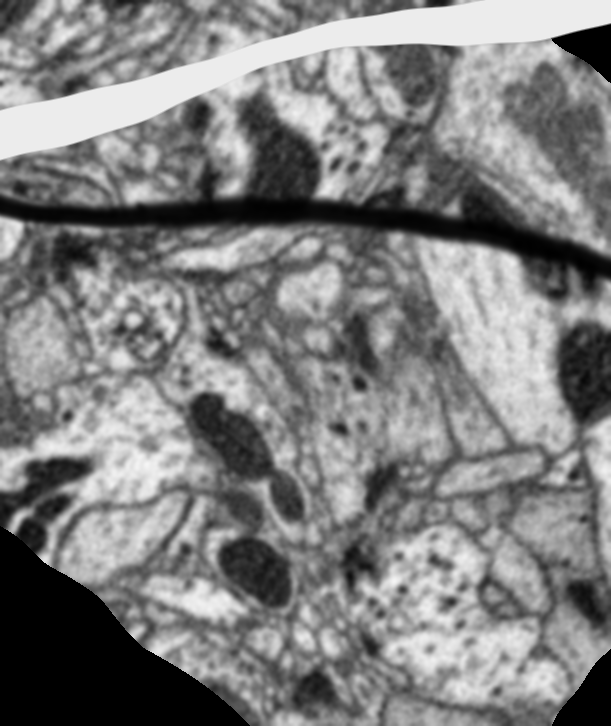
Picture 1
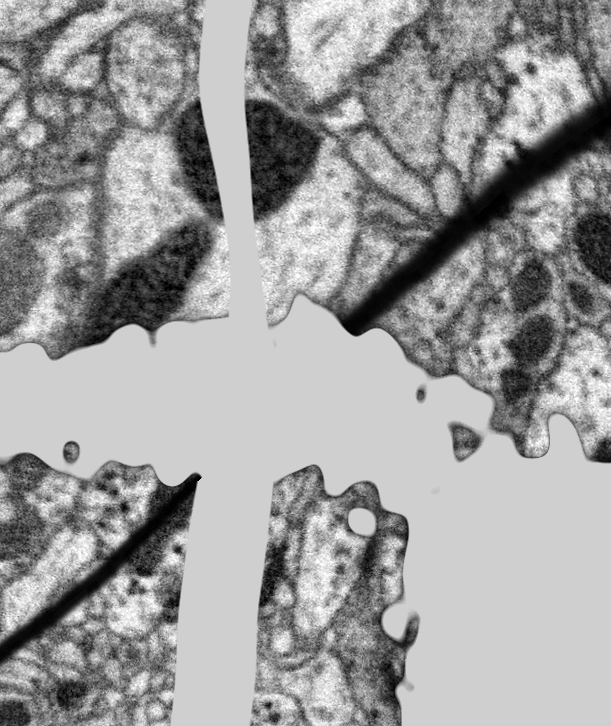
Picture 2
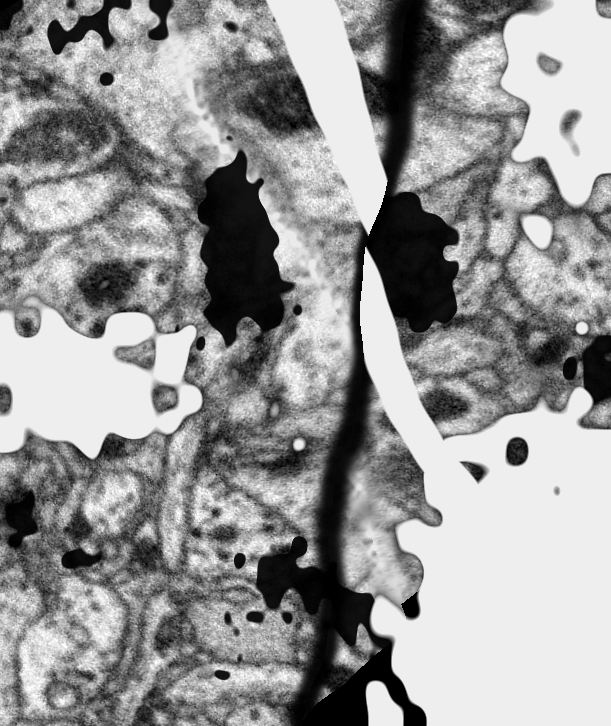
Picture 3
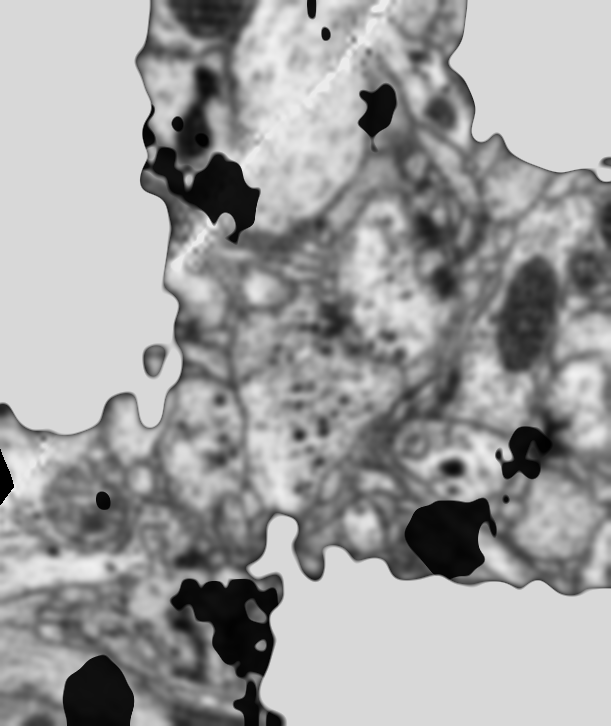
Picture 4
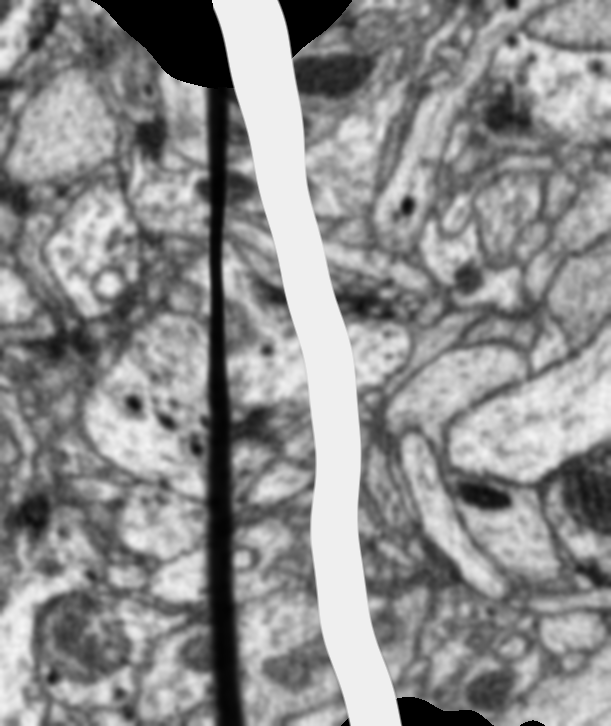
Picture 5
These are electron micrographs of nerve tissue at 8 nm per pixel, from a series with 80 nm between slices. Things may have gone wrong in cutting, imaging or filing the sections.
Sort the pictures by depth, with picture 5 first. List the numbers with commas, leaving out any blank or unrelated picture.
5, 4, 3, 1, 2

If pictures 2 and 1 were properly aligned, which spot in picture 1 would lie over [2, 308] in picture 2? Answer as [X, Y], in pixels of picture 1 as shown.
[559, 147]

